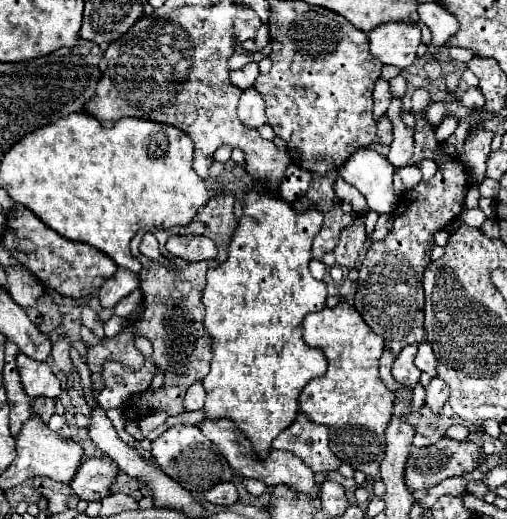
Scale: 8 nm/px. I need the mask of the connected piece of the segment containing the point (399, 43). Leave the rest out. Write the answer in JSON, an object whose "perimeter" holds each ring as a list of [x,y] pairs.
{"perimeter":[[[389,21],[375,27],[369,35],[371,53],[381,61],[405,69],[413,63],[421,43],[421,27],[417,21]]]}

